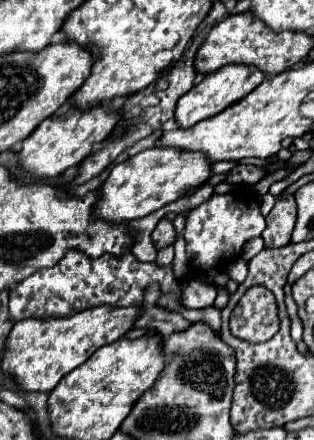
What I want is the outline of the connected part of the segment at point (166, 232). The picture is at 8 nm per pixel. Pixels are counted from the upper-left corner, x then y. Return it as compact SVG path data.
M162 218L156 226L156 230L152 232L152 242L156 246L156 250L162 250L166 246L172 246L176 242L176 230L174 230L174 224L166 218Z

